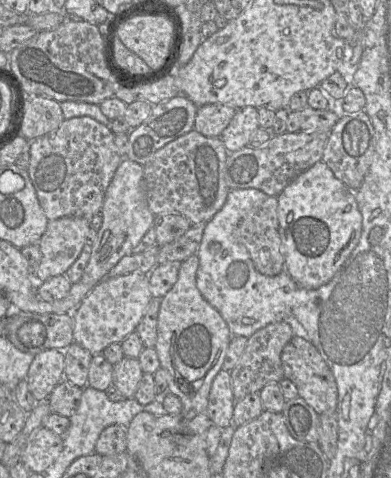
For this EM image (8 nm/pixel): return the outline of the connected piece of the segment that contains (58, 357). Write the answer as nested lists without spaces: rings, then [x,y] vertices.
[[[49,349],[35,355],[26,381],[35,400],[45,401],[64,379],[64,350]]]

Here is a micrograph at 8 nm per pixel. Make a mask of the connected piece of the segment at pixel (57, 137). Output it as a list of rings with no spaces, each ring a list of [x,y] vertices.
[[[89,116],[64,119],[53,132],[29,141],[30,162],[27,168],[36,195],[48,220],[62,217],[83,217],[91,220],[101,211],[106,190],[124,159],[114,141],[115,134],[104,124]]]

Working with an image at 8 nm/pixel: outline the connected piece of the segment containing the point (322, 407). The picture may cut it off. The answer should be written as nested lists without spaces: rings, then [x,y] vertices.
[[[294,335],[282,350],[281,362],[284,378],[295,384],[298,396],[303,398],[318,415],[336,413],[337,386],[334,376],[317,348],[311,342]]]

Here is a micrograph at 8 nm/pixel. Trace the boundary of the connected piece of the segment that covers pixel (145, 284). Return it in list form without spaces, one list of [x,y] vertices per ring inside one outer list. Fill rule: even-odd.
[[[133,272],[124,276],[106,277],[72,312],[73,343],[87,349],[92,355],[102,353],[113,343],[121,343],[128,335],[136,332],[152,299],[148,274]]]

